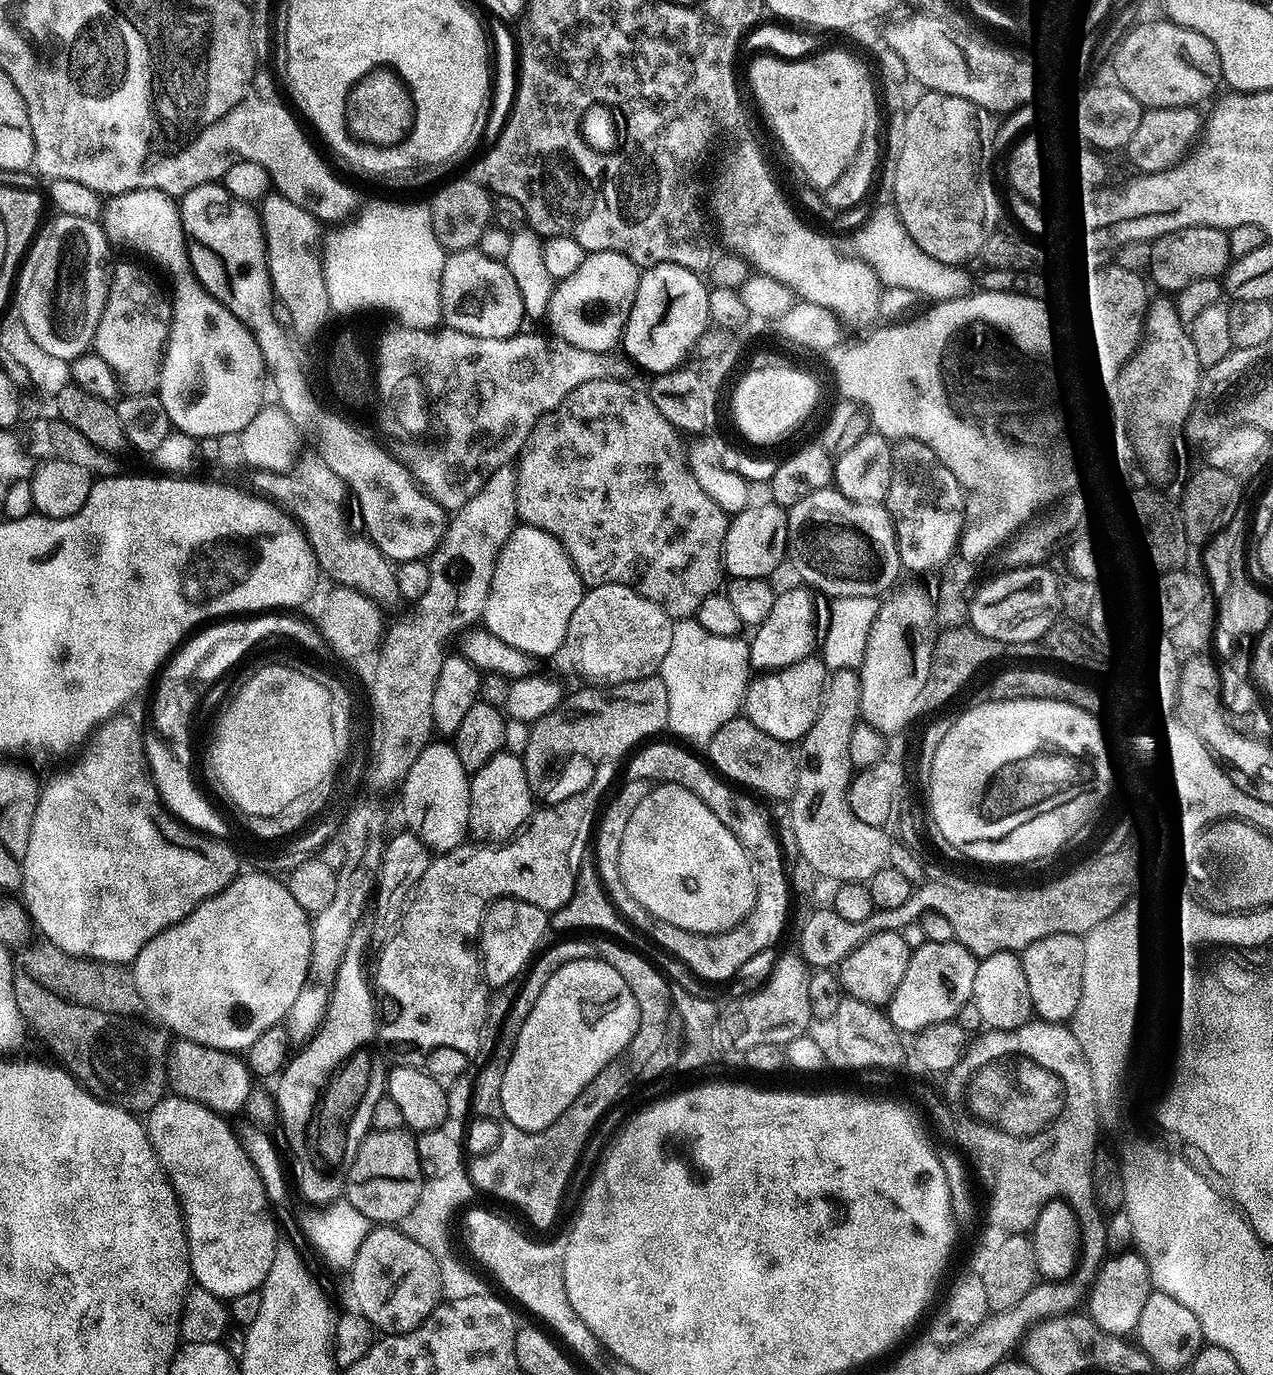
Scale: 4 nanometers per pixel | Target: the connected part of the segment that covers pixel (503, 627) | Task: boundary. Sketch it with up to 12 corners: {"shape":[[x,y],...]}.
{"shape":[[546,530],[496,559],[483,627],[527,656],[563,649],[586,586]]}

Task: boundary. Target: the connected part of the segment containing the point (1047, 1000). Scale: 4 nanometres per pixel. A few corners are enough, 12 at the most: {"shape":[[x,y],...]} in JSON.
{"shape":[[1050,934],[1020,952],[1033,1013],[1070,1018],[1083,945]]}

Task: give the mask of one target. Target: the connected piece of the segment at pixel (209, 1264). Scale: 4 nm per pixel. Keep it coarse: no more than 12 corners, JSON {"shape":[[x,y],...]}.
{"shape":[[165,1095],[146,1113],[180,1199],[188,1266],[231,1302],[278,1233],[233,1125]]}

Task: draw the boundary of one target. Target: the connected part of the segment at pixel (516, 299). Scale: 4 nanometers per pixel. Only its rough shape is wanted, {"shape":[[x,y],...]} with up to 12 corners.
{"shape":[[476,248],[445,255],[440,318],[478,338],[526,322],[518,282]]}

